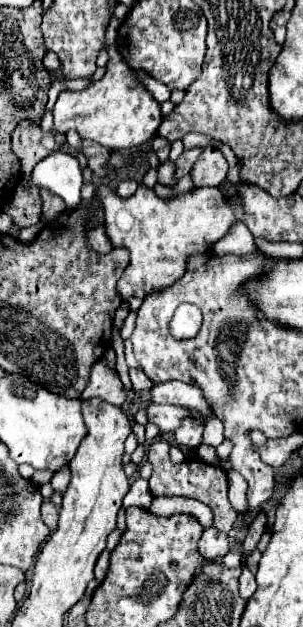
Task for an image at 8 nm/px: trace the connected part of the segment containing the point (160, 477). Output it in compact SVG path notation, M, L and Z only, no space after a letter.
M155 442L147 452L147 460L153 466L153 476L149 478L149 490L153 496L187 496L207 504L215 512L215 528L221 532L229 532L235 524L237 512L227 500L227 474L211 464L203 464L197 460L185 460L183 464L173 464L169 460L169 442Z

